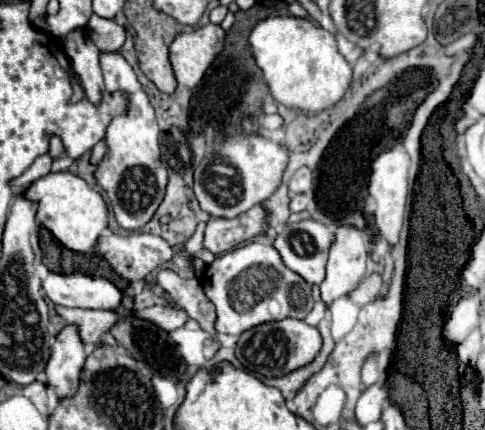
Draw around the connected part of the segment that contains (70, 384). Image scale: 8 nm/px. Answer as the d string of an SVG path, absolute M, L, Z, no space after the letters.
M66 324L56 336L50 360L46 364L48 384L56 388L58 398L72 396L78 390L84 360L86 352L78 328L74 324Z

